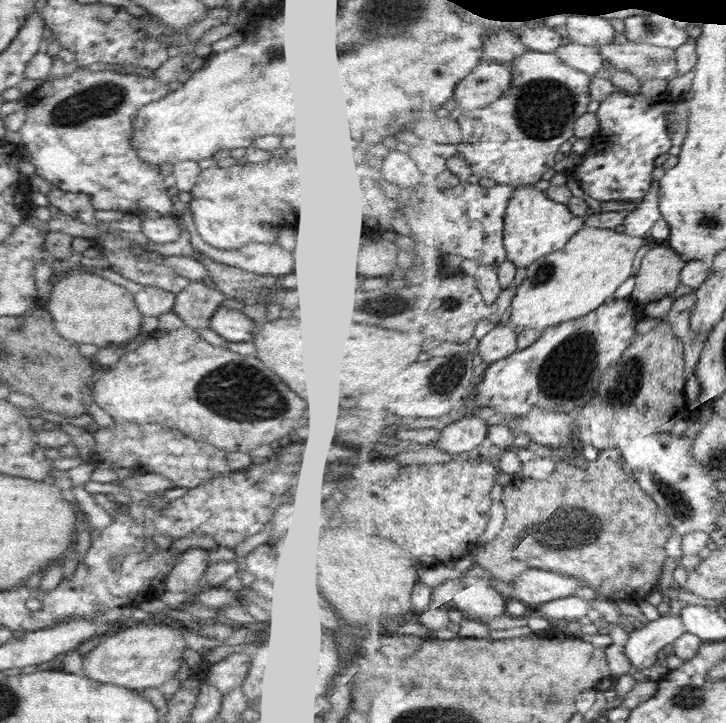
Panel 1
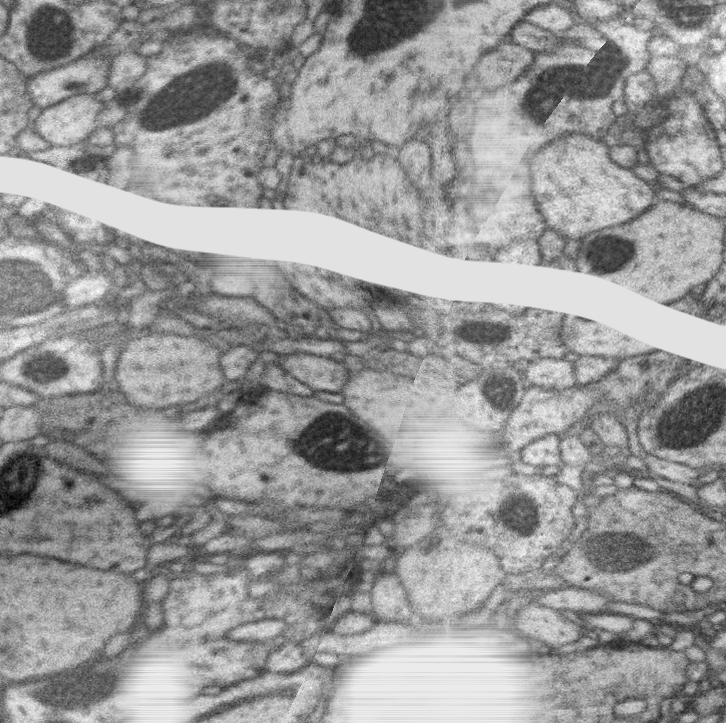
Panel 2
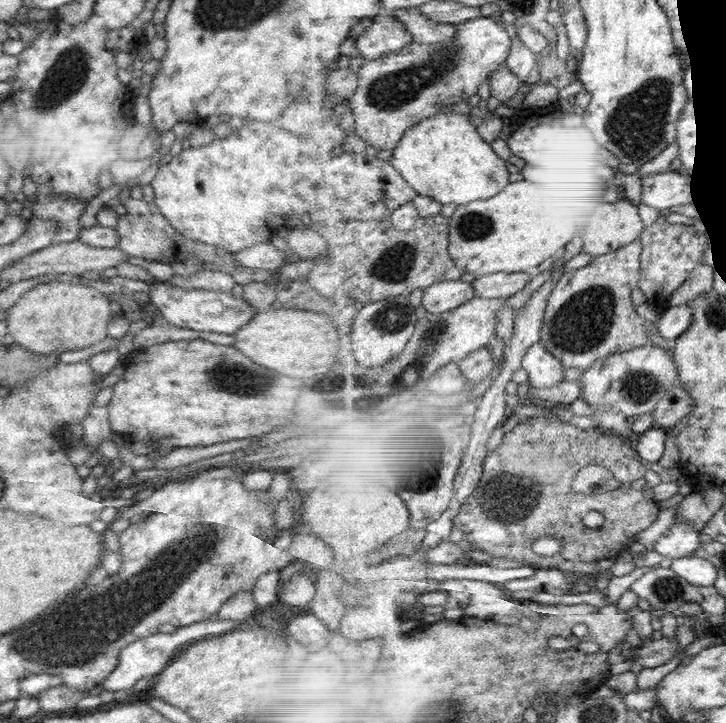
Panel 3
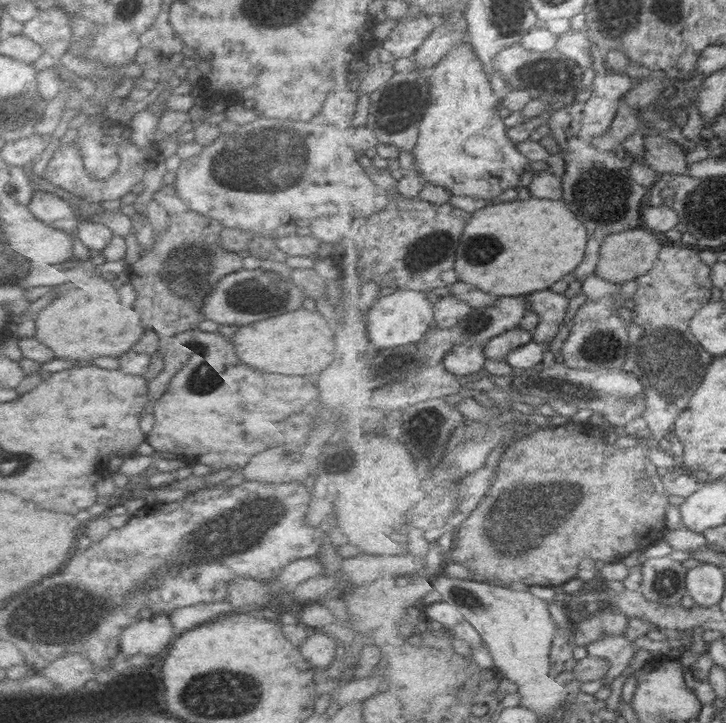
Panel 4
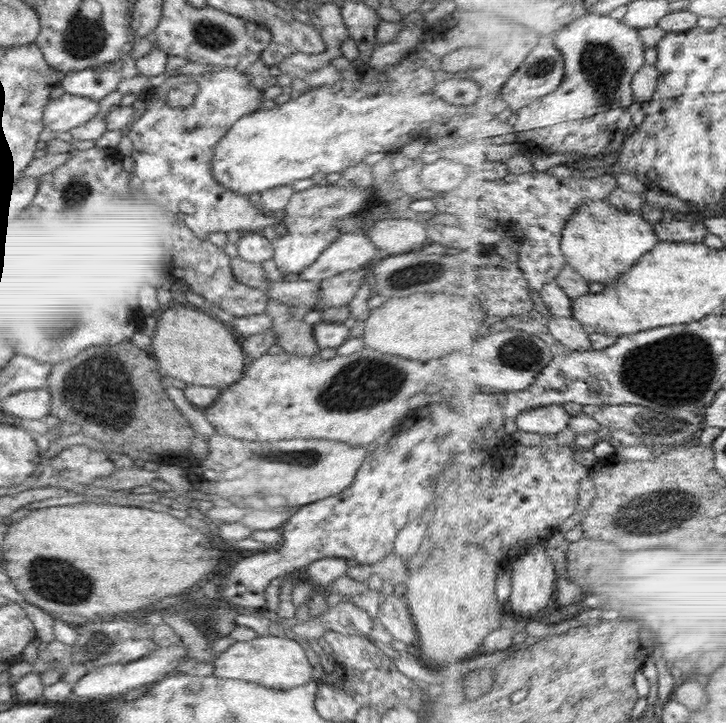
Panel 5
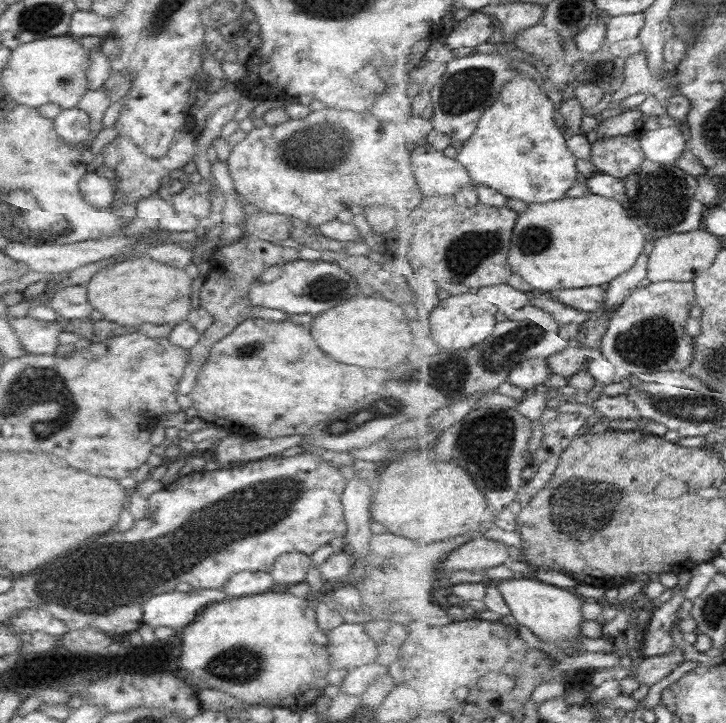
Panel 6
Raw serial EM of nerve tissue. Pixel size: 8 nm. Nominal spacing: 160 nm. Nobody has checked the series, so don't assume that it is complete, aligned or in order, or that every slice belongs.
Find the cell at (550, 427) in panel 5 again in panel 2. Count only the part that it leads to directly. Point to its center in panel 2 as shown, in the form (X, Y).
(546, 452)

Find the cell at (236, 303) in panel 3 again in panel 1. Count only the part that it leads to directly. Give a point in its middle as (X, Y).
(230, 324)

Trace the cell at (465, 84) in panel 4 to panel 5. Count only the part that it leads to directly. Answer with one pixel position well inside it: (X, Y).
(603, 241)

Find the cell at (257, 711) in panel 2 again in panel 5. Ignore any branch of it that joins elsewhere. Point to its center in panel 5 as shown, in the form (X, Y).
(274, 662)

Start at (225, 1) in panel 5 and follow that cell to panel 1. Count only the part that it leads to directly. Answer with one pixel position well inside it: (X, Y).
(175, 5)

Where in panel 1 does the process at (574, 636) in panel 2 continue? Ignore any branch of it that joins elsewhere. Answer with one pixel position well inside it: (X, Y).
(473, 594)

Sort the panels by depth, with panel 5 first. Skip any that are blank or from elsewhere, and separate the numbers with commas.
5, 1, 2, 3, 6, 4

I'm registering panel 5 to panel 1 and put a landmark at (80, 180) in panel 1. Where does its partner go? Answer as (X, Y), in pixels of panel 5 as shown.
(178, 193)

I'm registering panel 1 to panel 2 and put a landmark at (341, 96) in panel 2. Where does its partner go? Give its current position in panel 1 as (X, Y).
(254, 98)

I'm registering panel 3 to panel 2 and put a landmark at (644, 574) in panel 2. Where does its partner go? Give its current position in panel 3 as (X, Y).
(541, 515)

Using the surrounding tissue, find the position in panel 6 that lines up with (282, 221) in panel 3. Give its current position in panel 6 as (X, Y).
(356, 197)

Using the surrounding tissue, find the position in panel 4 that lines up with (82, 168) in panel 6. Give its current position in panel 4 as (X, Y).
(26, 196)

